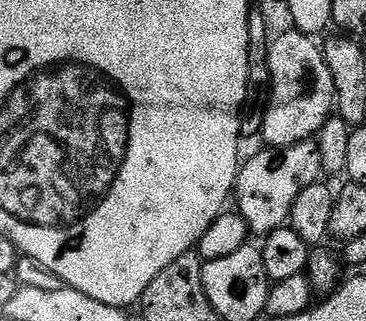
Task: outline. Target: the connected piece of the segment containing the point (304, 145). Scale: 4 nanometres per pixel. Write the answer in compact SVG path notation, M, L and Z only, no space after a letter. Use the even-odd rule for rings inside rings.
M317 141L297 142L294 146L262 148L259 154L241 163L236 183L237 213L244 216L251 235L265 236L290 221L296 196L323 177Z

